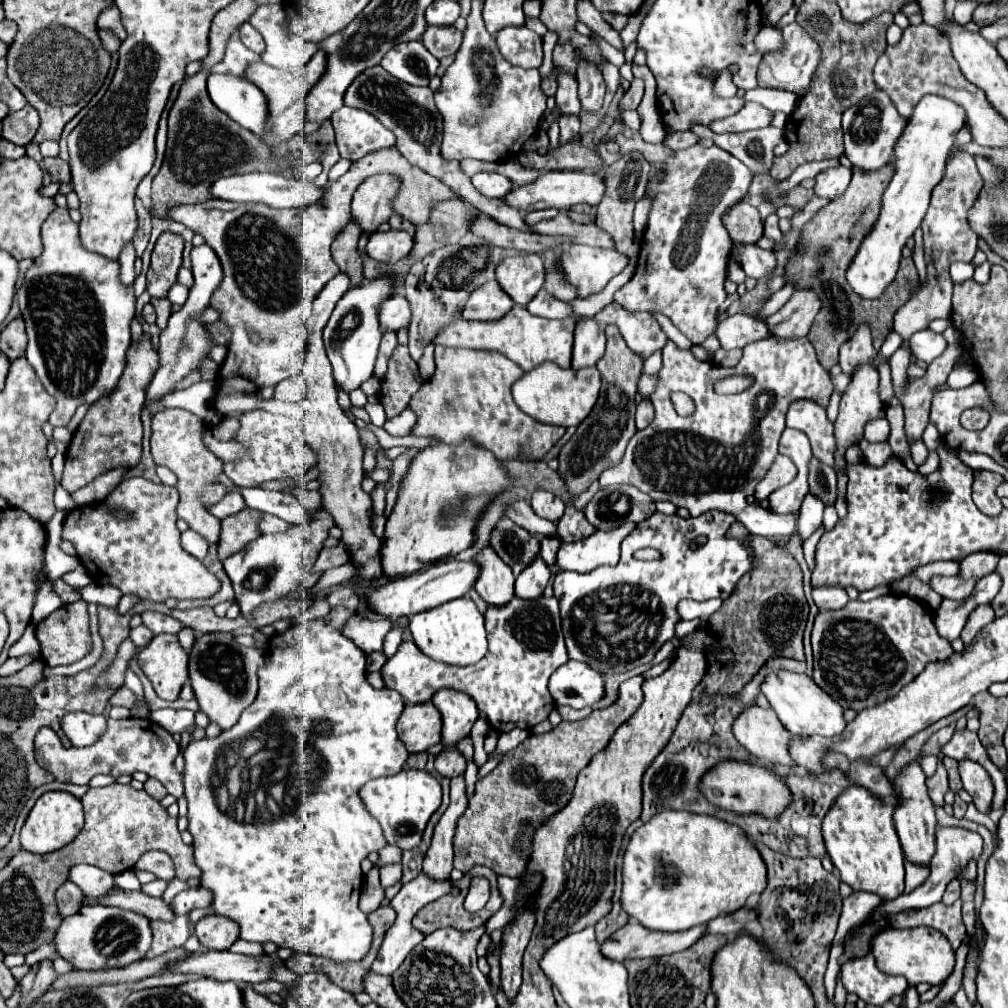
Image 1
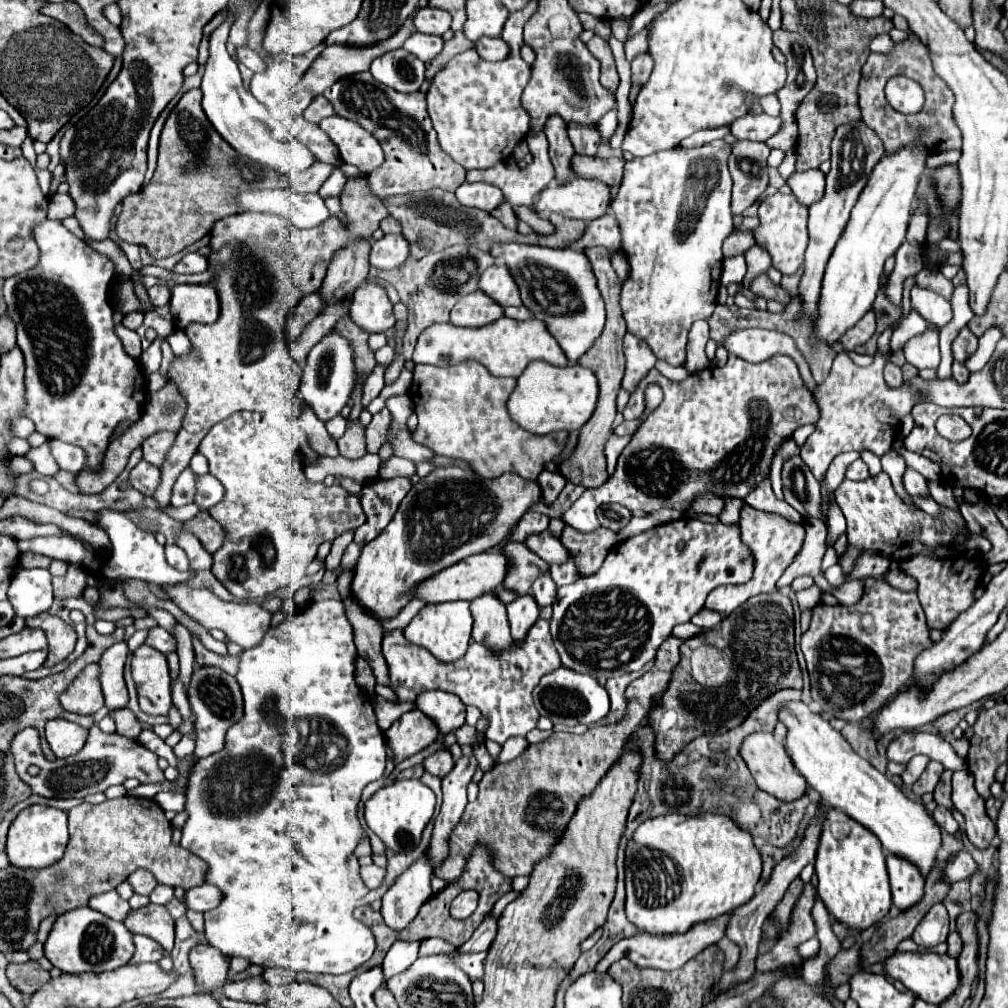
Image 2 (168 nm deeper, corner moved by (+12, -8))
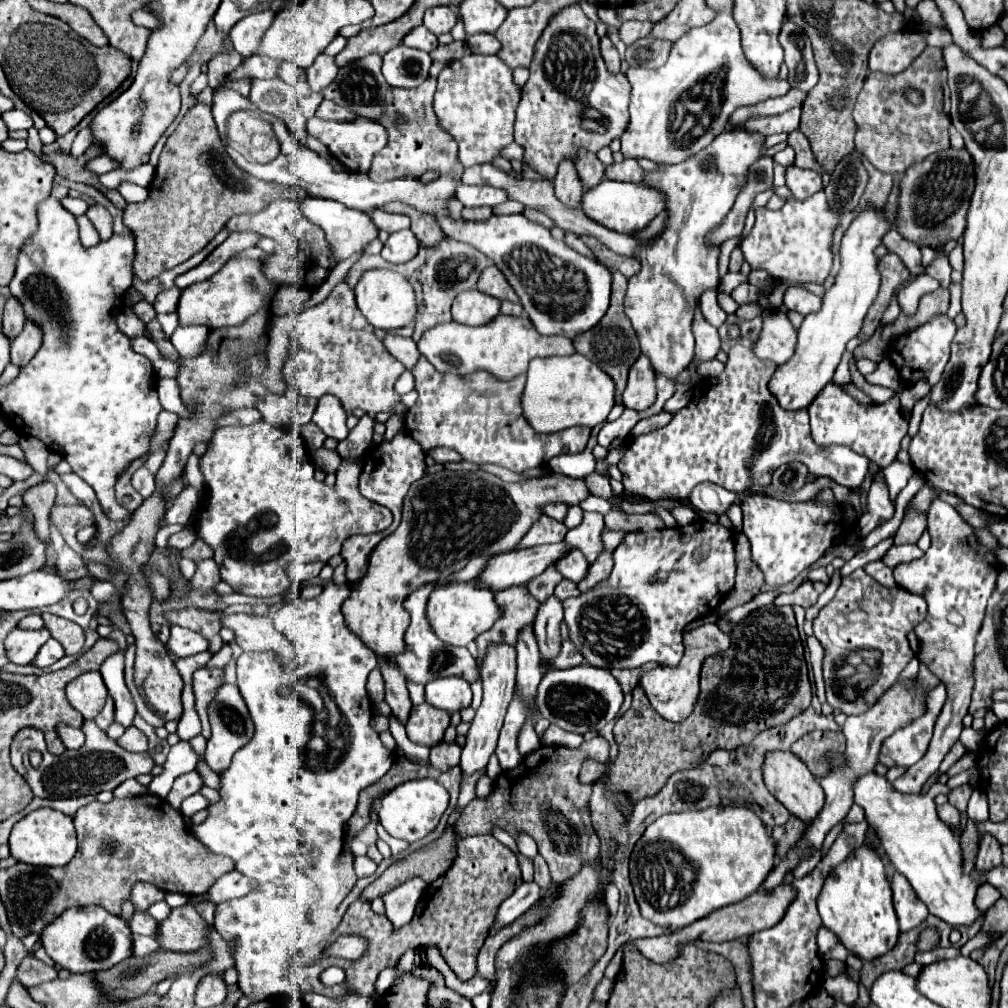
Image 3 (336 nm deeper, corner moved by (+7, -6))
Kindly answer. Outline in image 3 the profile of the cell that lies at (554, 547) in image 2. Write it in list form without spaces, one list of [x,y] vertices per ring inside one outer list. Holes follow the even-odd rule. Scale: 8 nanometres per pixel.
[[[574,548],[572,552],[568,552],[568,556],[564,556],[564,560],[560,560],[560,564],[556,564],[556,570],[564,578],[568,578],[568,580],[572,580],[572,582],[578,584],[588,574],[588,562],[582,556],[582,552]]]

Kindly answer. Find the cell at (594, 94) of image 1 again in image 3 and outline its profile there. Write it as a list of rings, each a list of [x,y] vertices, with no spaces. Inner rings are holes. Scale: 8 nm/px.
[[[586,152],[584,156],[580,156],[580,160],[576,160],[576,172],[584,184],[584,188],[594,188],[596,184],[600,184],[602,180],[606,180],[606,174],[604,174],[604,166],[602,162],[592,156],[590,152]]]

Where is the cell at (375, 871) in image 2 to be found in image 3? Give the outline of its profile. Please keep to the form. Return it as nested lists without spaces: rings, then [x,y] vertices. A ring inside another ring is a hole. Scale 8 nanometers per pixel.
[[[356,856],[354,858],[354,872],[358,878],[372,876],[376,872],[376,864],[368,856]]]

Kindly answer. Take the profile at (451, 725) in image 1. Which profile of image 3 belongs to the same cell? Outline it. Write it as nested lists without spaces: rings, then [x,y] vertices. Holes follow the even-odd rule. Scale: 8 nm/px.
[[[458,676],[438,678],[426,684],[426,702],[436,708],[444,708],[448,712],[462,710],[470,706],[472,690],[464,678]]]

